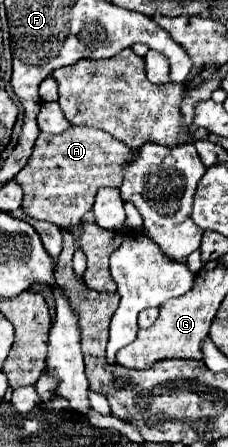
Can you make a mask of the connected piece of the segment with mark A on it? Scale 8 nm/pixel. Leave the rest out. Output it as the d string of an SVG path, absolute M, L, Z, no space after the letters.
M74 126L64 134L42 132L32 148L32 156L16 176L18 184L24 188L24 214L34 220L52 222L58 228L78 226L82 216L92 208L98 188L120 186L120 166L132 160L134 154L136 152L120 140L90 126Z

